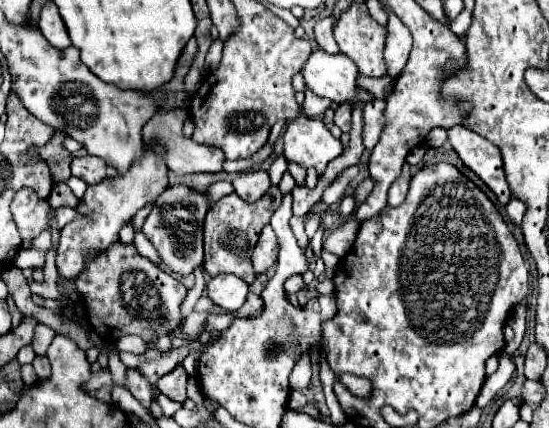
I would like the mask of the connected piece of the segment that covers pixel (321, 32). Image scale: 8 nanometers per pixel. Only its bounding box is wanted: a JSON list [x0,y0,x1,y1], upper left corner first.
[315,16,339,54]

